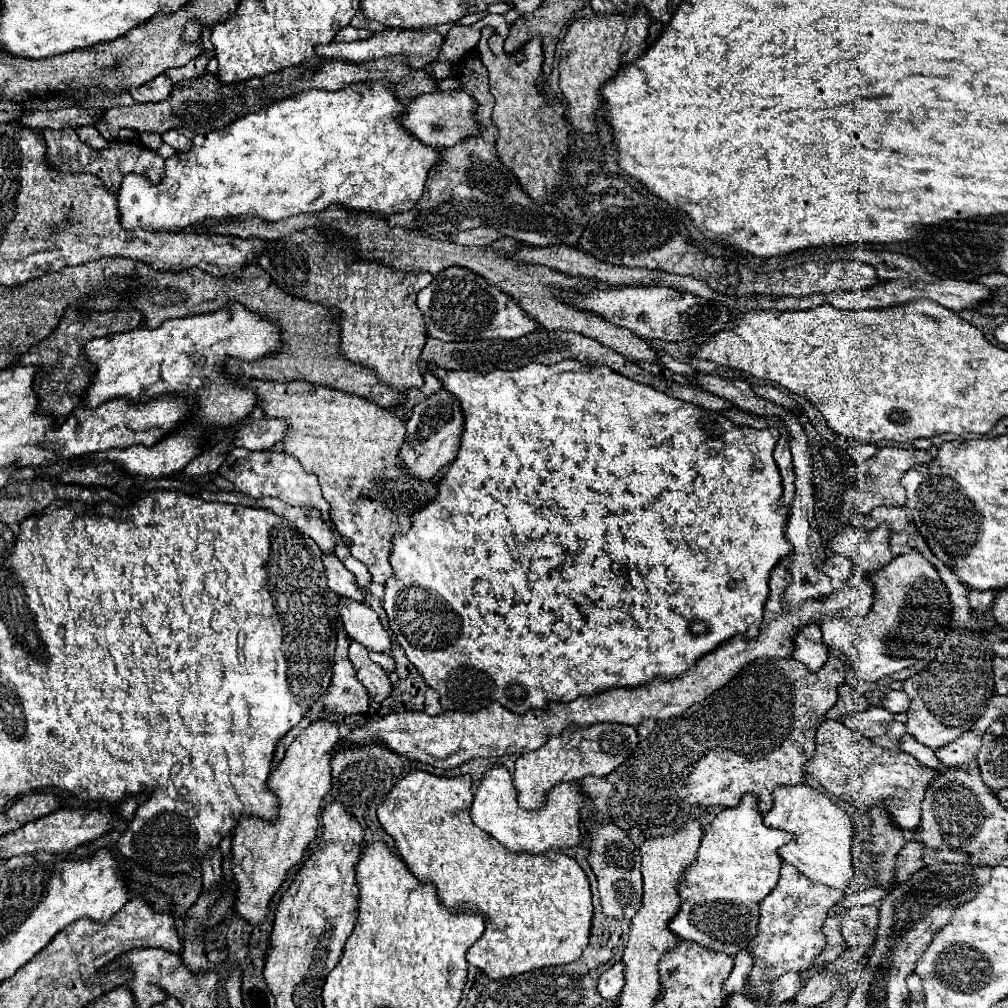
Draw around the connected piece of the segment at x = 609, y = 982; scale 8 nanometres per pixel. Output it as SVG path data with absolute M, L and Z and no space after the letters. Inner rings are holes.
M617 962L599 976L599 992L605 1000L617 1000L625 986L625 964Z

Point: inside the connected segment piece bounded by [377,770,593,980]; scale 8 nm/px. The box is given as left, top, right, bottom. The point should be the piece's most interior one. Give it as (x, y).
(538, 907)

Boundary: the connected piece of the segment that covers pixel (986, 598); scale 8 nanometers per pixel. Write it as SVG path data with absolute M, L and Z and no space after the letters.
M969 590L969 604L977 612L983 612L983 610L991 608L993 598L995 598L995 592L975 592L975 590Z

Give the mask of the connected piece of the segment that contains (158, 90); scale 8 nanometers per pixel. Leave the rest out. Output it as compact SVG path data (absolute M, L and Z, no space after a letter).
M163 74L163 76L157 76L155 80L139 86L139 88L129 90L129 94L137 102L161 102L161 100L167 100L169 98L171 88L173 88L173 82Z

